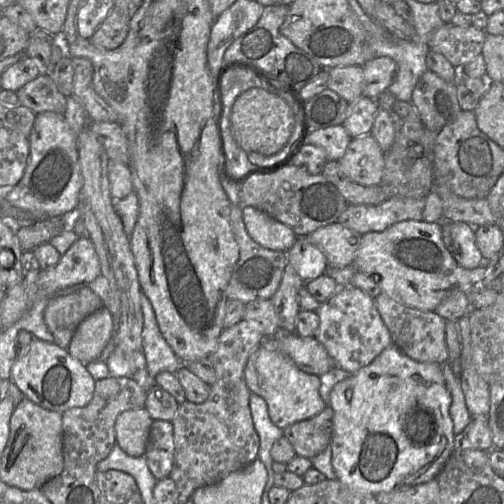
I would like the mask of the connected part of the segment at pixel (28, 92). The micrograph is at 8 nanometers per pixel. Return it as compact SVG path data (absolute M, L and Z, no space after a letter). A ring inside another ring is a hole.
M42 73L34 80L16 91L19 105L35 112L54 112L63 115L66 109L66 97L61 94L54 82Z

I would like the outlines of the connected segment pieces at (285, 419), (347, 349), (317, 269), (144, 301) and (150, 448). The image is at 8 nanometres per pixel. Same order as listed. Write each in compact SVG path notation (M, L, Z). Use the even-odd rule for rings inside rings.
M273 337L265 338L251 353L244 369L244 377L250 392L266 401L271 421L282 430L319 414L327 406L319 393L320 377L299 369L277 348Z
M355 286L339 287L329 299L320 304L317 315L319 326L315 338L325 347L335 366L348 373L367 366L392 344L391 334L377 310L375 299Z
M298 237L287 254L288 263L292 265L304 282L323 275L329 268L323 251L305 237Z
M141 291L140 308L143 312L142 352L151 378L160 372L176 373L184 363L175 355L162 336L149 299Z
M154 420L144 455L149 470L157 481L170 477L174 464L174 450L172 422Z

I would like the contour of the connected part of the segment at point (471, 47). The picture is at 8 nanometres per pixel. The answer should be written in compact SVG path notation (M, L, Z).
M452 23L438 28L428 41L429 49L441 54L454 67L461 69L482 54L486 31L469 26L455 26Z

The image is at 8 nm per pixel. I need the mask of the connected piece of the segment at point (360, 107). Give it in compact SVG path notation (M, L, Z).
M362 95L349 103L348 115L342 125L352 138L370 134L378 110L376 99Z

